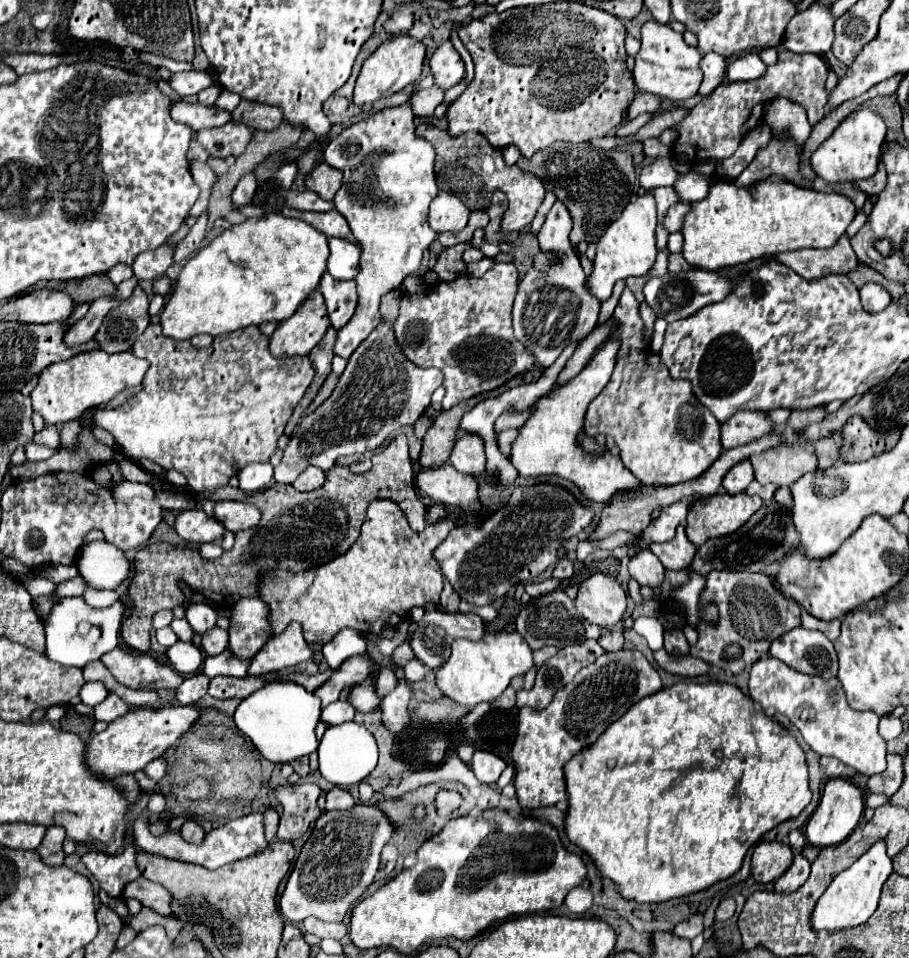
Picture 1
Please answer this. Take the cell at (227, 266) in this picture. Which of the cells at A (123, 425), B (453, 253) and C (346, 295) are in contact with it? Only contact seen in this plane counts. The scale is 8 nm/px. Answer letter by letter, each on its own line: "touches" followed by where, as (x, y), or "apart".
A: touches (169, 337)
B: apart
C: touches (320, 278)

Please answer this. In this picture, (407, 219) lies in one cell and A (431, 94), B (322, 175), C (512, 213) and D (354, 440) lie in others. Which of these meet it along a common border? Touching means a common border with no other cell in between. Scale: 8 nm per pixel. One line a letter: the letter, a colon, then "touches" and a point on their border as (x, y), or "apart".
A: touches (412, 108)
B: touches (341, 179)
C: touches (434, 153)
D: touches (377, 325)

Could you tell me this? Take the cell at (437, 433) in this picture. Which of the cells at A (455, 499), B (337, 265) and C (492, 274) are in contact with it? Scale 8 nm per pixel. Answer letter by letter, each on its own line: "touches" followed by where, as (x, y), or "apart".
A: touches (433, 467)
B: apart
C: touches (452, 406)

